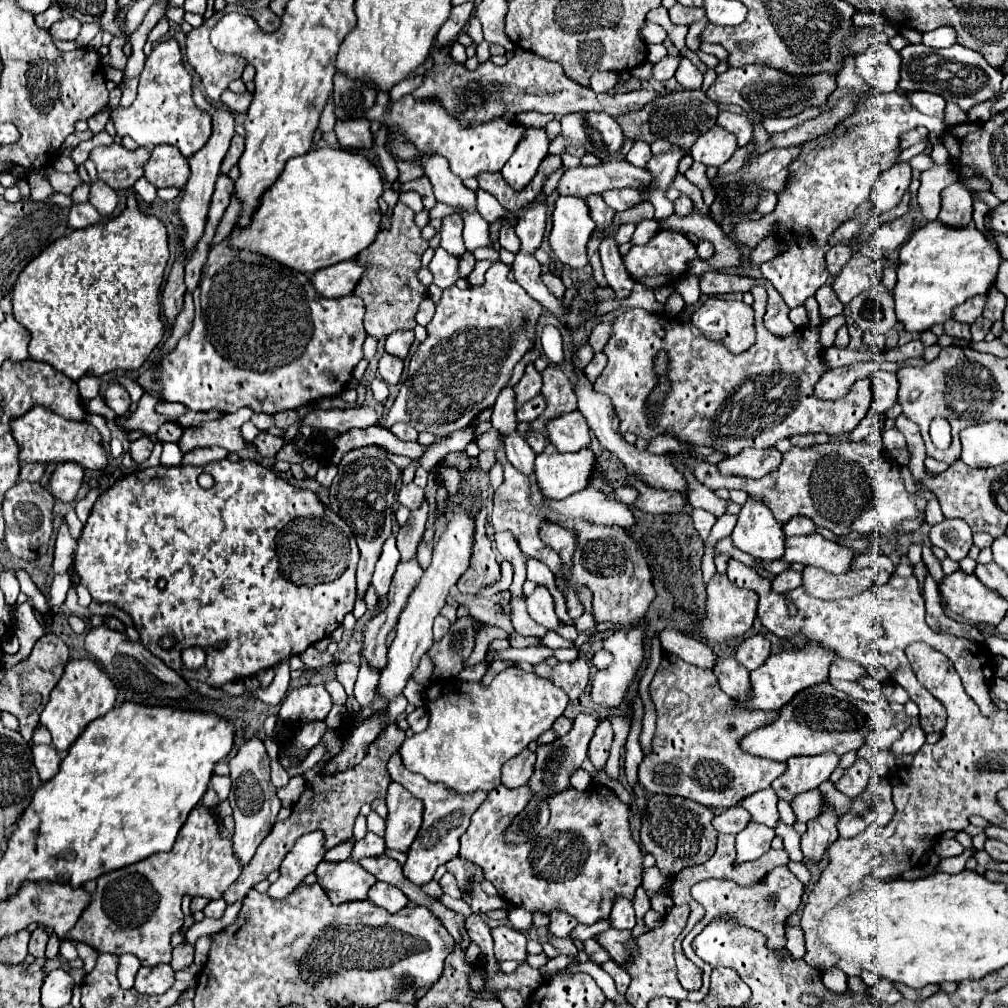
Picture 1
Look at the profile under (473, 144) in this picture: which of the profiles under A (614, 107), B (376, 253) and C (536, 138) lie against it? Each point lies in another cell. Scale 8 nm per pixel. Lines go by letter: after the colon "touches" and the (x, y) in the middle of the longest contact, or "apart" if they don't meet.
A: touches (452, 112)
B: apart
C: touches (514, 149)

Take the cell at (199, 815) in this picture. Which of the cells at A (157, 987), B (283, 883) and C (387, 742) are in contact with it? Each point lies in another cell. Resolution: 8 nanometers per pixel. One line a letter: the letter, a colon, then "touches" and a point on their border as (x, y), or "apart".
A: touches (155, 965)
B: apart
C: touches (232, 882)

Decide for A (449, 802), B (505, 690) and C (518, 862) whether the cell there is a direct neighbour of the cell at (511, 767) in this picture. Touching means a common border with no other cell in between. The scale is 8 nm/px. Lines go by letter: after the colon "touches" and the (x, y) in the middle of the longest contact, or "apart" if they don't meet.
A: apart
B: touches (506, 761)
C: touches (513, 787)

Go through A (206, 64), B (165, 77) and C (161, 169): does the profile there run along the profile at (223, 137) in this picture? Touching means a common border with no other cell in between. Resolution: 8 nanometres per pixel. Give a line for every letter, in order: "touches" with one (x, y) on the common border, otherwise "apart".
A: touches (207, 98)
B: touches (211, 121)
C: touches (189, 172)

